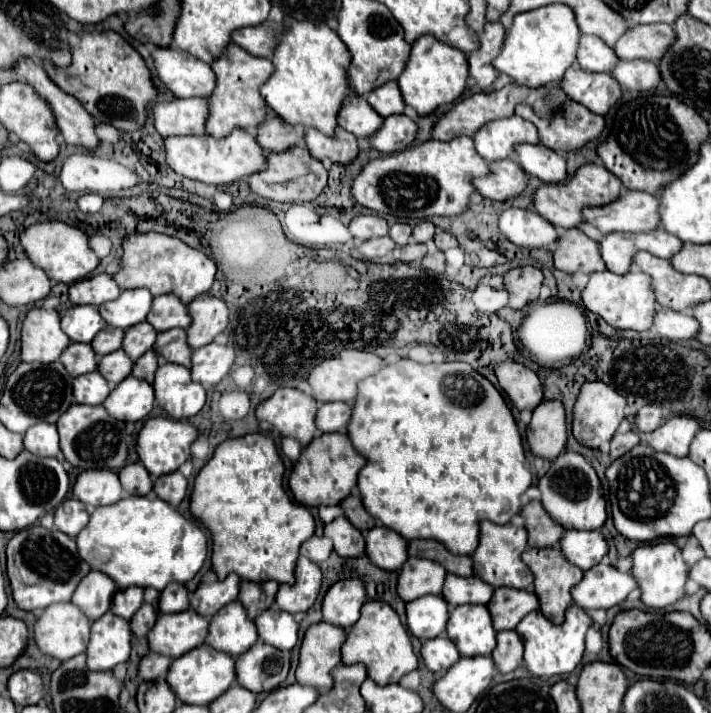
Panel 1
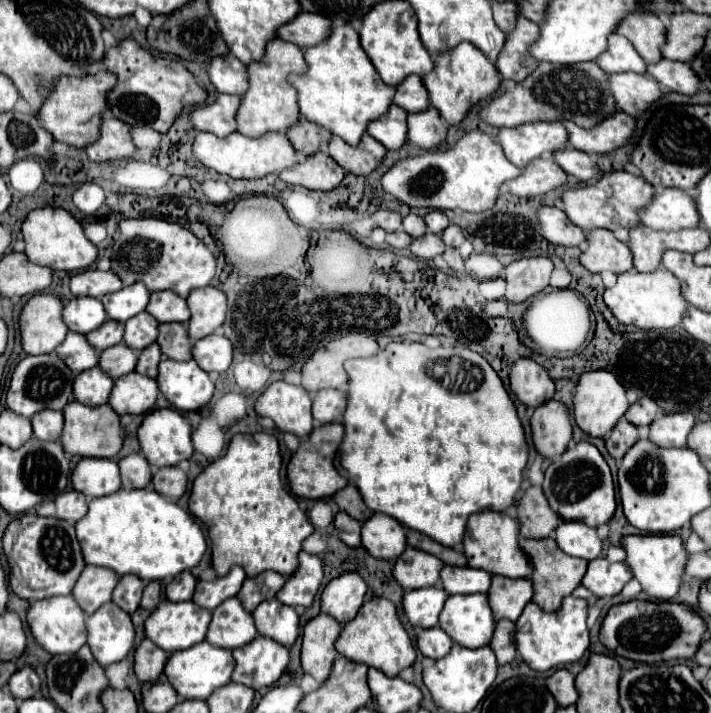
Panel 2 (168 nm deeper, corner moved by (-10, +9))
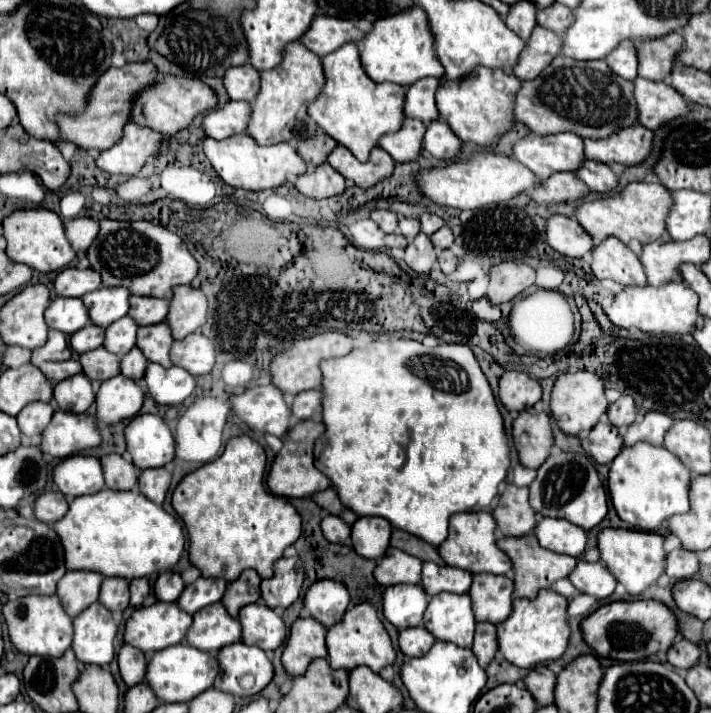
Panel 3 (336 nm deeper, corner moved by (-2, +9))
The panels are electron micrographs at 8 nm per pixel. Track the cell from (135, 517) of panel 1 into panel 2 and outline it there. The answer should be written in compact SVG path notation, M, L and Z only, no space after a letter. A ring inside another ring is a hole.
M154 488L120 490L88 504L88 514L76 522L84 560L112 568L116 574L134 574L142 580L170 580L200 564L208 544L196 518L176 502L162 498Z

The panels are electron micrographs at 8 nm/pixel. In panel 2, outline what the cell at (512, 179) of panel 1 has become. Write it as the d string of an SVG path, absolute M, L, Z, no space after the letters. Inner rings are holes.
M552 156L532 160L518 178L508 180L506 186L516 196L540 196L566 182L566 172L552 160Z

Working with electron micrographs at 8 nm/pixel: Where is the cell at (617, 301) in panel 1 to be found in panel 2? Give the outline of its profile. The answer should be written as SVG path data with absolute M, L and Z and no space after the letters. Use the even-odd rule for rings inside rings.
M658 268L656 272L648 274L632 270L620 274L616 284L604 290L604 302L622 324L632 324L642 330L670 330L680 324L680 318L686 308L678 284L680 282L676 282L676 278L664 268Z

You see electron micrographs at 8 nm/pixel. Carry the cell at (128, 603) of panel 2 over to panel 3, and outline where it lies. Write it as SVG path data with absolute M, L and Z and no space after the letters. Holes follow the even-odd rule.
M104 578L100 586L98 602L108 610L124 610L128 606L130 592L128 582L124 578Z

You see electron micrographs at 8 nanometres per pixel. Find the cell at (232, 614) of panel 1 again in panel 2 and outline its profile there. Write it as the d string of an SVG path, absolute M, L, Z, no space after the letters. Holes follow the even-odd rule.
M228 598L212 612L212 622L208 626L206 640L220 648L240 648L258 636L254 618L244 610L238 598Z

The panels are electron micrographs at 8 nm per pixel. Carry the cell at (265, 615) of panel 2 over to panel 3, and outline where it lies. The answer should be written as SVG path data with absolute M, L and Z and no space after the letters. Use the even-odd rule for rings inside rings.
M262 602L244 606L238 622L242 624L242 642L248 646L258 646L264 652L276 650L286 638L284 620Z

